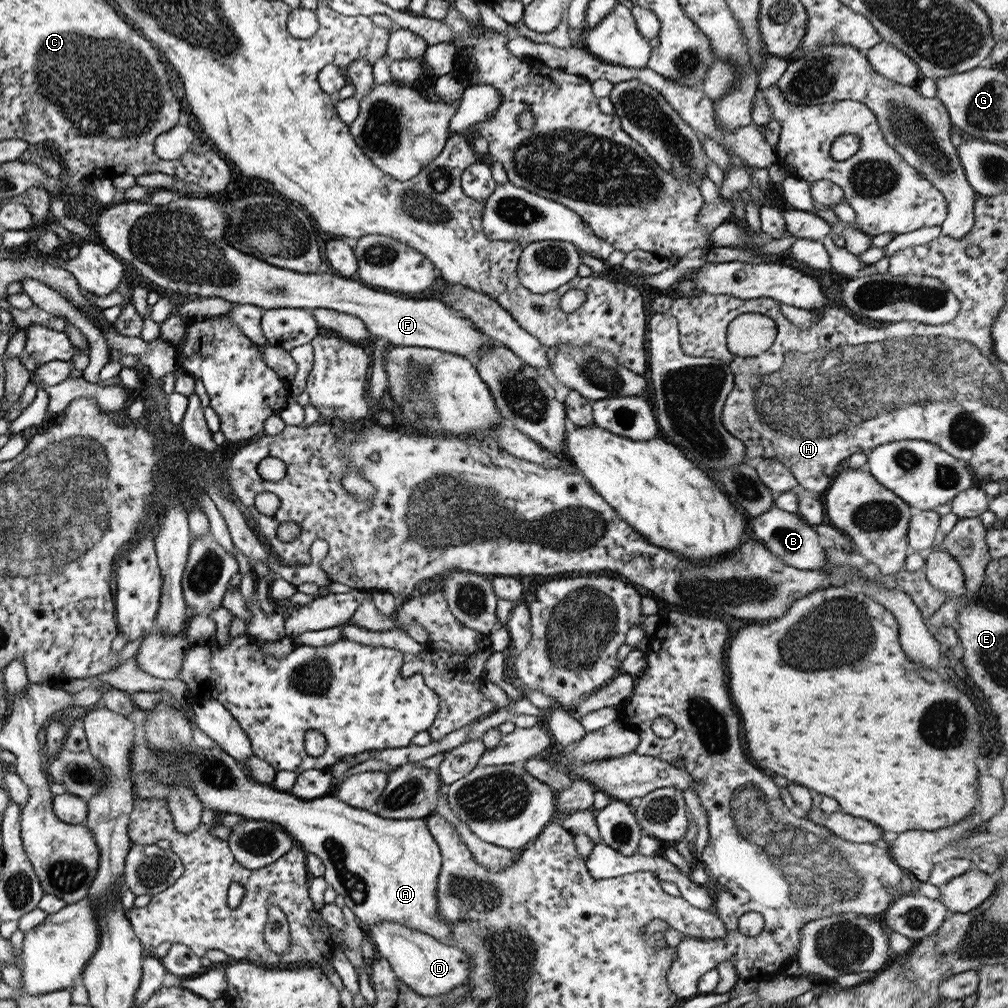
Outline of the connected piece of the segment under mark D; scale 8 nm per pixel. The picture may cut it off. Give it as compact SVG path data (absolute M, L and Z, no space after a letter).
M379 922L367 930L371 944L387 960L396 980L419 996L440 996L466 983L469 978L469 955L453 944L441 944L435 938L401 926L397 922Z

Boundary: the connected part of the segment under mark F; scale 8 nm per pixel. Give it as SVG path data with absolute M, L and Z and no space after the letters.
M174 195L174 198L171 199L169 203L163 204L163 206L152 206L151 204L147 204L142 201L125 201L124 203L119 203L116 205L110 204L109 206L102 206L97 213L94 213L95 216L90 219L89 223L95 231L97 241L100 242L103 247L107 248L107 250L113 253L125 264L131 264L131 266L133 266L133 268L135 268L135 270L137 270L137 272L139 272L139 274L141 274L143 278L146 278L150 283L153 285L155 284L155 286L165 288L165 290L169 290L169 292L177 292L180 295L183 294L194 298L223 298L223 300L227 300L227 302L231 302L231 304L250 304L265 310L269 310L271 308L304 308L308 310L312 310L313 308L324 308L335 310L337 312L349 314L361 319L361 321L363 321L363 325L365 325L365 329L369 331L370 337L387 340L388 347L416 346L433 348L442 350L442 352L461 356L462 358L467 358L467 354L469 354L469 358L471 358L471 360L473 360L473 358L478 358L484 352L483 348L485 348L485 350L487 350L487 348L491 348L491 344L493 342L486 335L479 332L479 329L473 327L473 323L471 323L469 319L463 317L463 315L459 315L459 313L457 313L455 309L449 307L449 305L445 305L441 299L404 298L395 293L385 292L384 290L375 290L371 288L371 286L363 285L360 281L354 281L348 277L341 277L340 275L333 275L327 272L320 274L301 274L299 272L291 272L291 270L285 270L283 268L277 268L277 266L273 266L272 264L267 264L267 262L263 262L258 258L245 254L243 251L235 249L235 247L231 248L231 245L229 245L229 243L225 241L225 237L223 237L223 234L225 234L225 229L227 229L227 226L229 225L229 220L228 218L225 218L225 214L226 212L224 212L223 204L221 204L221 202L215 202L215 200L205 200L205 197L192 198L189 196Z

